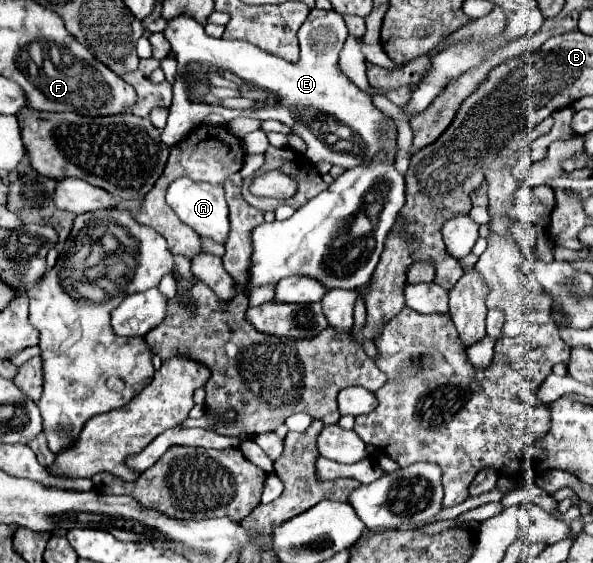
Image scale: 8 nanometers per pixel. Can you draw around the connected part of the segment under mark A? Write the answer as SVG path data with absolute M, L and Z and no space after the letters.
M181 176L181 178L173 180L171 186L167 188L165 200L167 200L169 208L179 216L179 220L185 222L187 226L191 226L197 234L213 238L215 242L221 242L221 244L225 242L227 230L229 230L229 210L227 210L227 202L225 202L221 186L209 188L207 184L199 184L187 176Z

